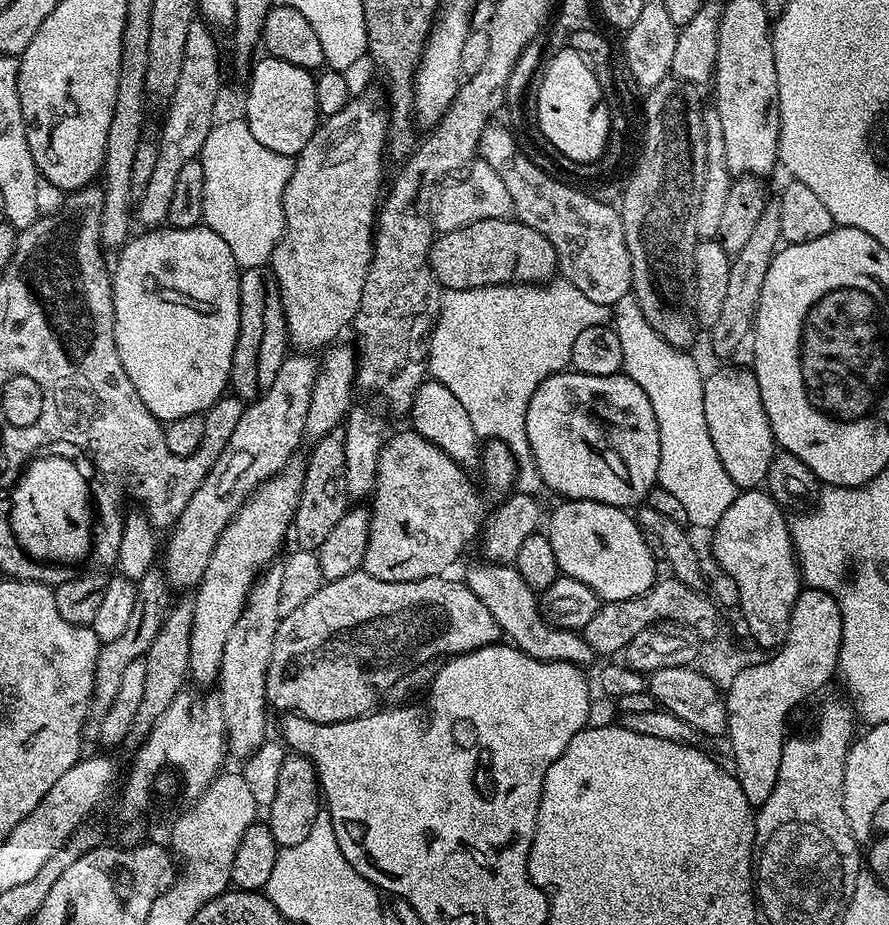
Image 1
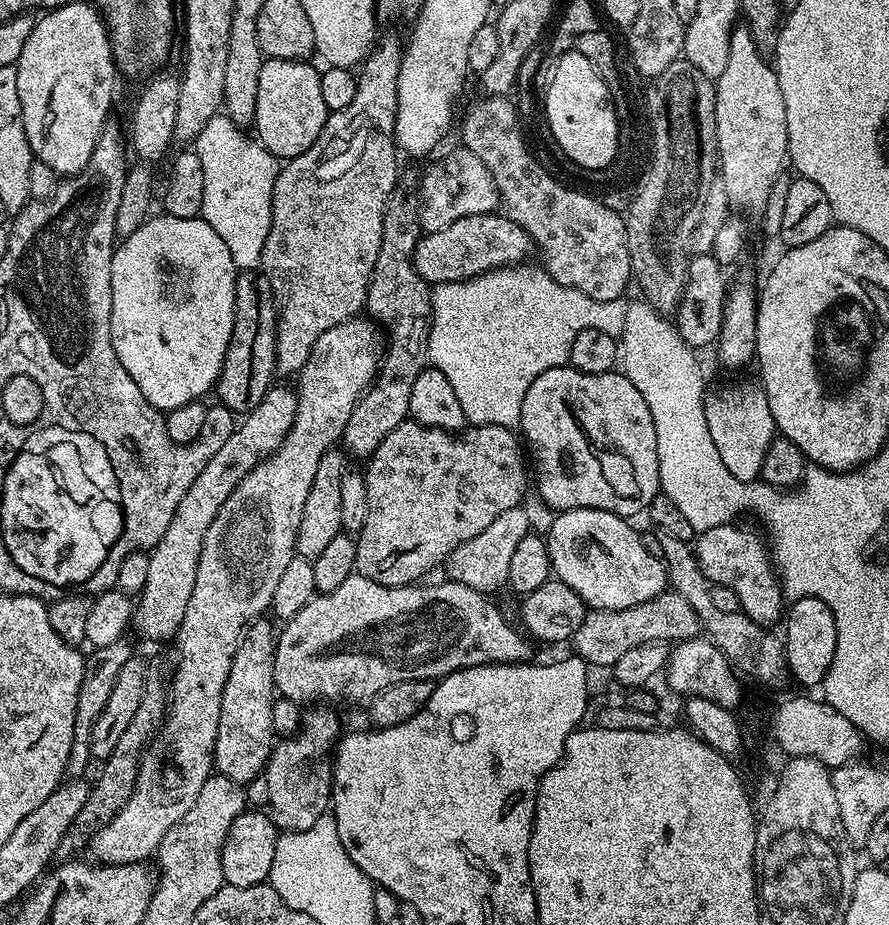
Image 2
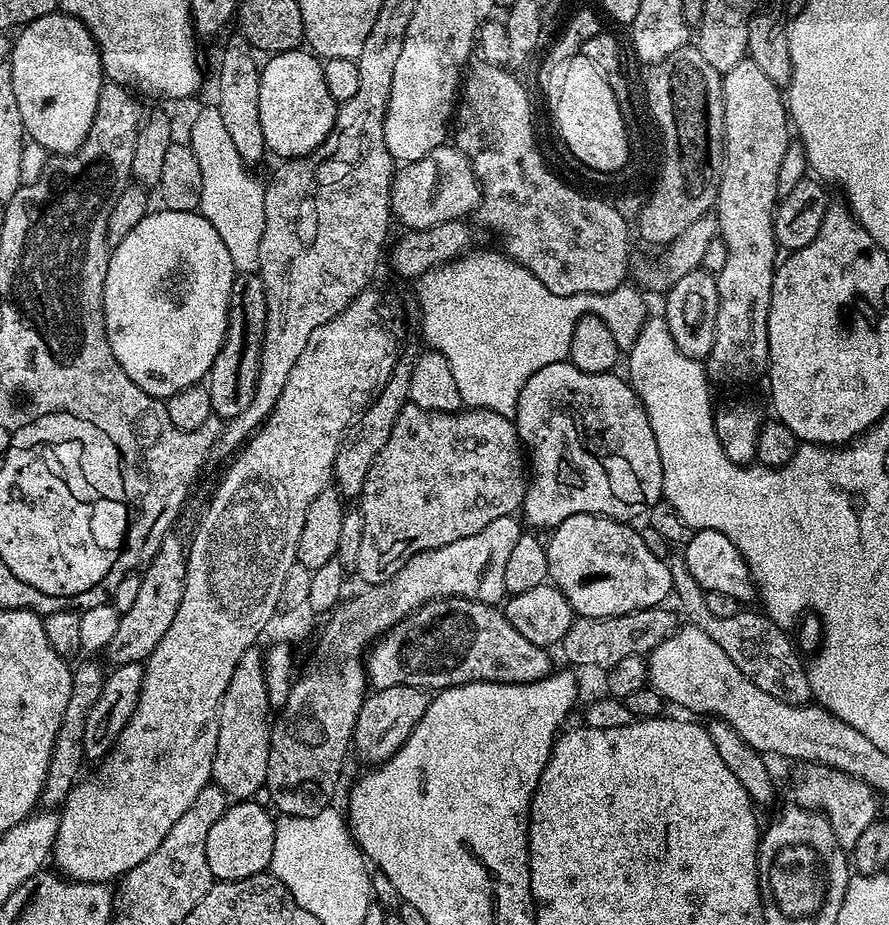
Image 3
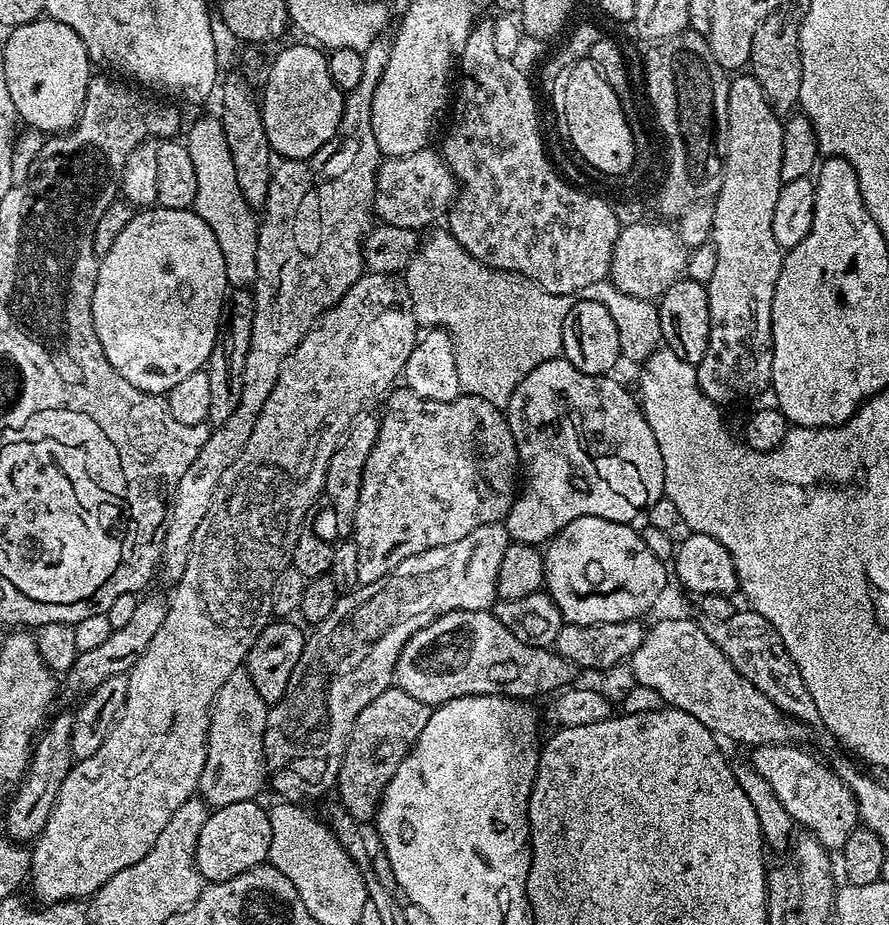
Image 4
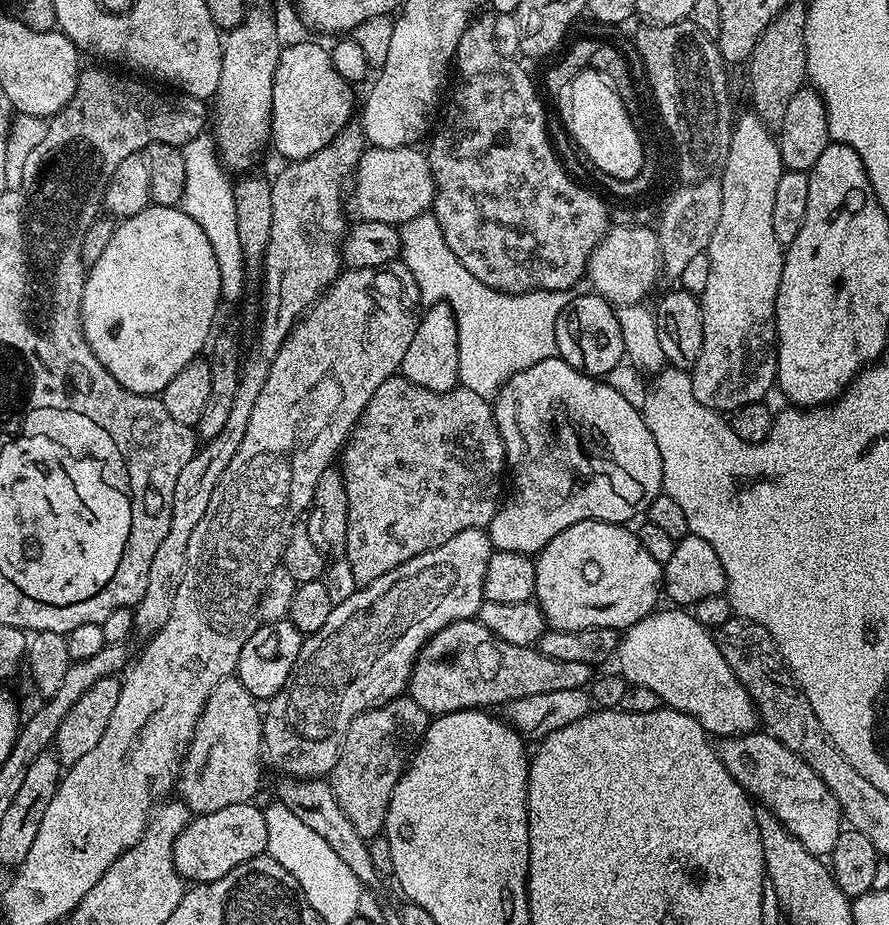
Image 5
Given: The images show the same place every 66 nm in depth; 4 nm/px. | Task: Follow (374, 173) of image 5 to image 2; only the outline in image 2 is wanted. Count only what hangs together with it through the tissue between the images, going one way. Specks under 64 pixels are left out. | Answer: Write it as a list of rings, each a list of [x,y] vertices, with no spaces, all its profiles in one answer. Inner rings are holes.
[[[463,146],[457,147],[457,152],[449,154],[445,160],[436,160],[421,175],[418,180],[418,207],[420,210],[420,226],[424,232],[437,232],[446,226],[450,226],[450,222],[454,222],[458,218],[466,218],[474,214],[486,214],[487,212],[497,211],[500,195],[496,189],[494,178],[490,174],[488,167],[482,162],[482,158],[478,158],[478,154],[474,154],[470,149]]]

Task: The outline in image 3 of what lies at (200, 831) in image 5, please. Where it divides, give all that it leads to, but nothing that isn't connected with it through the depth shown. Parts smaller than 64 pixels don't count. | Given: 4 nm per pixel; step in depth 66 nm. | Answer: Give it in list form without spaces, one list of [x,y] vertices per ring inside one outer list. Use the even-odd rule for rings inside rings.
[[[252,798],[229,803],[207,835],[206,860],[210,862],[213,877],[217,881],[241,880],[267,873],[274,854],[275,829],[273,813],[267,807],[256,805]]]

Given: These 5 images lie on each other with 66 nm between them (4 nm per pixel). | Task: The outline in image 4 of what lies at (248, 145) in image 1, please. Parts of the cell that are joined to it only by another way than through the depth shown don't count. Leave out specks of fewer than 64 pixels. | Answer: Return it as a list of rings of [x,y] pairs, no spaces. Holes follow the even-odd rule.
[[[215,115],[204,116],[192,124],[186,137],[190,162],[194,162],[194,172],[198,174],[198,194],[194,210],[214,230],[218,246],[226,258],[228,283],[233,289],[248,288],[256,278],[258,258],[258,216],[251,204],[246,202],[234,174],[234,158],[222,130],[222,122]]]

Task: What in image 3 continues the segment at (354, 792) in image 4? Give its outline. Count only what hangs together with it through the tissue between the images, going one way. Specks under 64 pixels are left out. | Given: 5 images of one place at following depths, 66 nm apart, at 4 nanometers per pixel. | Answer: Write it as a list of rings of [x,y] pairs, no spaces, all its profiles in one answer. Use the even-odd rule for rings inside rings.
[[[386,686],[369,691],[364,697],[362,706],[358,710],[356,729],[352,731],[351,743],[354,745],[354,752],[364,760],[369,760],[369,765],[383,764],[400,749],[410,738],[414,726],[426,714],[430,696],[423,688],[406,686]]]

